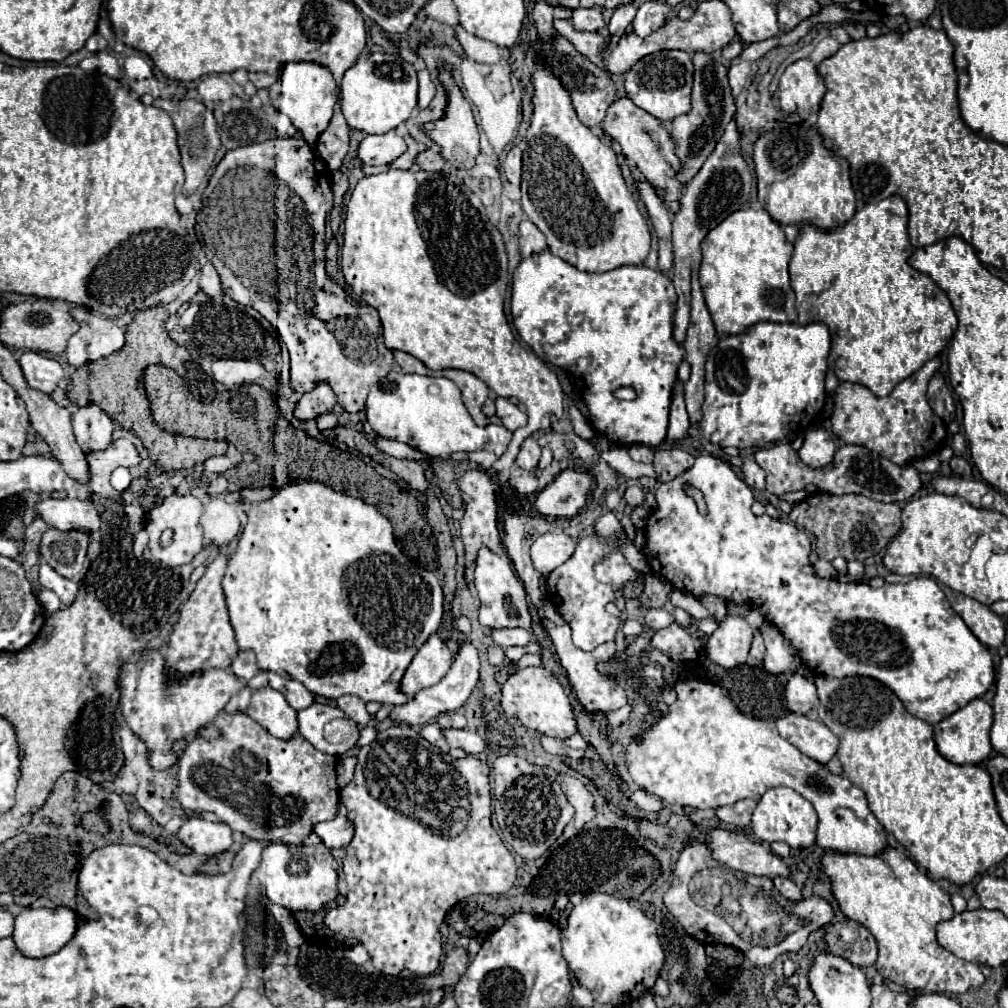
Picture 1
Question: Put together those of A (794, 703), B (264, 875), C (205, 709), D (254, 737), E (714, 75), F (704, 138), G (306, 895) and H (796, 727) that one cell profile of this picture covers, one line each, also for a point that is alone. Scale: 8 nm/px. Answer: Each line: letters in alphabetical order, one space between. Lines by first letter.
A
B G
C
D
E F
H

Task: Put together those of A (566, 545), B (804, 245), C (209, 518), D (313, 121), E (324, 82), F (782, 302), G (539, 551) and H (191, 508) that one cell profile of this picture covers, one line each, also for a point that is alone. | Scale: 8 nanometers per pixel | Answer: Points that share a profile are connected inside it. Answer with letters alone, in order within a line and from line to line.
A G
B
C
D E
F
H

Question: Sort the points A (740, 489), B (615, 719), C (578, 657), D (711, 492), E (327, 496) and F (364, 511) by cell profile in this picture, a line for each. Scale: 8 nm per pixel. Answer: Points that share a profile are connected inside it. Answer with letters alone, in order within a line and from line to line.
A D
B
C
E F

